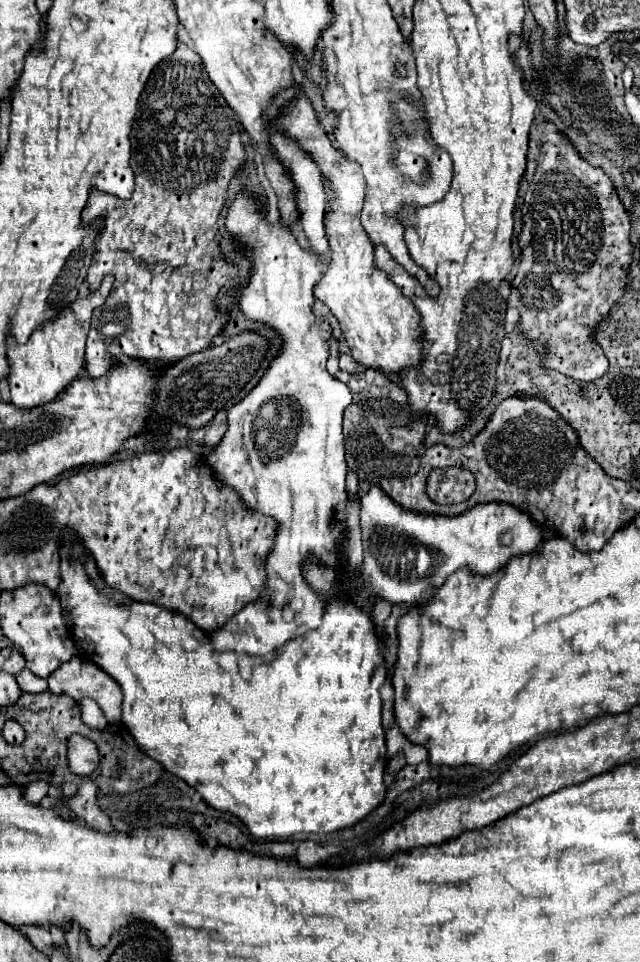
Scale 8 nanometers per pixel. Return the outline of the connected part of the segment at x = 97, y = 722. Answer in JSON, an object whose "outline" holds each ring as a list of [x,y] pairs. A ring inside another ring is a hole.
{"outline":[[[84,698],[78,704],[80,704],[80,710],[82,710],[84,724],[88,724],[90,728],[98,728],[98,730],[102,730],[108,724],[104,712],[100,710],[100,706],[92,698]]]}

